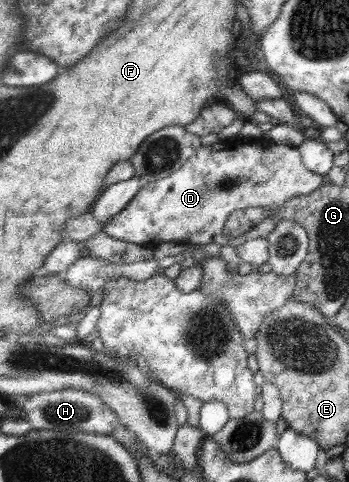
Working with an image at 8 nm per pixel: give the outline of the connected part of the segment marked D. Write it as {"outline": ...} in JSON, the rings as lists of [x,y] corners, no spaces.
{"outline":[[[271,142],[233,147],[224,143],[200,145],[179,169],[139,186],[131,201],[102,227],[102,231],[113,239],[149,248],[161,243],[218,243],[235,247],[245,240],[265,238],[275,223],[272,218],[266,218],[247,233],[228,240],[222,236],[222,227],[232,211],[260,207],[276,212],[288,199],[307,195],[325,181],[324,176],[311,173],[302,164],[296,147]]]}

